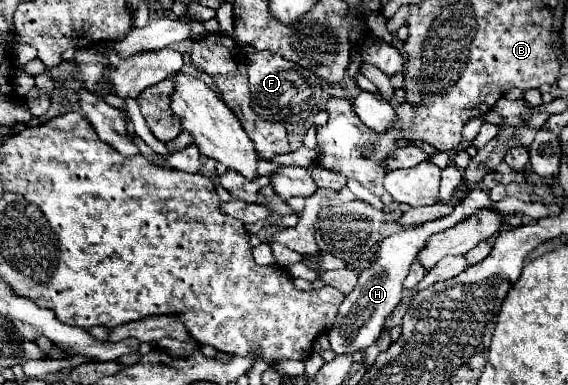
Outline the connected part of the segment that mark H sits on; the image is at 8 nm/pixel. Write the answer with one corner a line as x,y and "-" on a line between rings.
427,221
427,223
421,223
417,227
403,229
399,233
385,237
379,243
375,259
369,261
369,265
359,273
355,289
345,297
345,301
339,307
337,323
327,333
331,349
337,355
367,349
369,345
373,345
377,341
377,337
381,335
381,329
383,329
383,319
401,303
401,297
403,297
401,283
407,277
411,263
415,261
421,247
427,245
429,237
439,233
439,231
433,229
433,223
435,221

